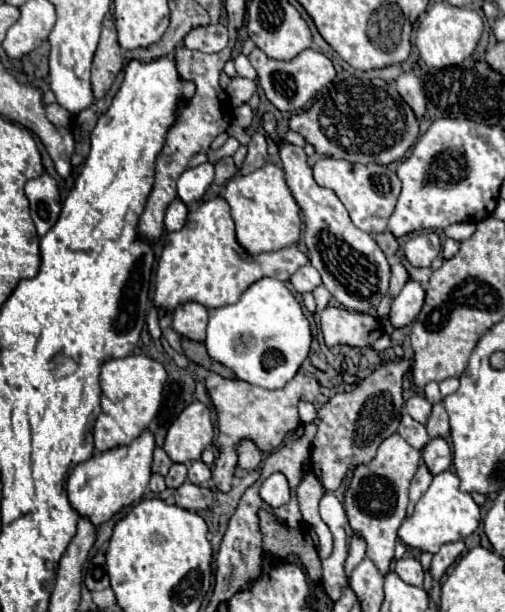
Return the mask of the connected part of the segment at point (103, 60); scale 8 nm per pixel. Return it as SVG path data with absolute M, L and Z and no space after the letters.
M106 17L102 25L102 37L92 61L92 91L96 99L102 99L106 95L122 65L124 57L116 39L116 25L110 17Z

